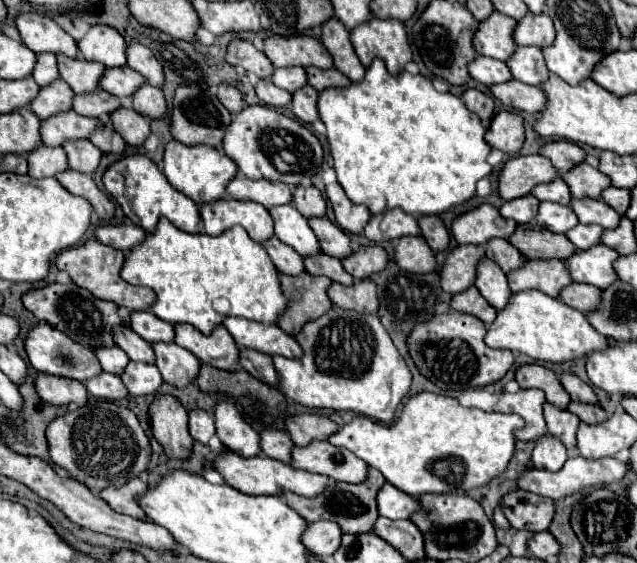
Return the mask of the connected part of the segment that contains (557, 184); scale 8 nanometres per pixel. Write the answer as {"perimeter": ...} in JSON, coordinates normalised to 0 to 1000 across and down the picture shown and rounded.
{"perimeter":[[[884,316],[878,320],[868,320],[862,327],[846,327],[840,330],[840,337],[834,341],[840,352],[846,355],[862,355],[862,359],[874,359],[874,362],[884,362],[884,366],[893,366],[896,362],[896,337],[893,330],[884,323]]]}

